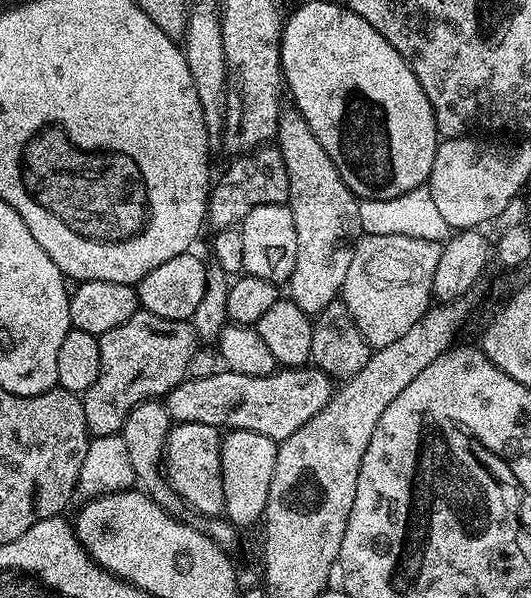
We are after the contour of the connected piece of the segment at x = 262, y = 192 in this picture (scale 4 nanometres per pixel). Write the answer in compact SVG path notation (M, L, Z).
M262 146L243 155L236 155L231 160L227 173L218 177L207 199L206 223L212 229L233 228L242 225L243 219L262 204L287 204L289 198L289 170L286 169L278 147Z

